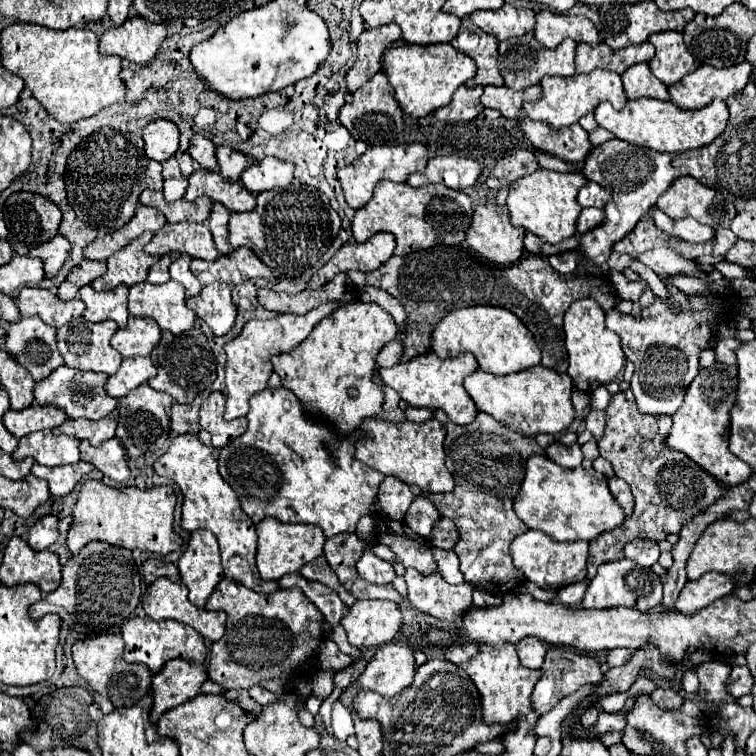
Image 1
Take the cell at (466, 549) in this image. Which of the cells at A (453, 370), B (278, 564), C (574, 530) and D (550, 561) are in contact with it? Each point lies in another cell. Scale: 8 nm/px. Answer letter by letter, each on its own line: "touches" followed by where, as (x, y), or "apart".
A: touches (452, 421)
B: apart
C: touches (520, 487)
D: touches (510, 555)

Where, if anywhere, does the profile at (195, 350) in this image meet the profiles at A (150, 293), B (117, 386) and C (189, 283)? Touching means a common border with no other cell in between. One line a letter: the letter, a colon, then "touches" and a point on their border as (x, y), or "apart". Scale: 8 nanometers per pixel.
A: touches (176, 333)
B: touches (154, 368)
C: apart

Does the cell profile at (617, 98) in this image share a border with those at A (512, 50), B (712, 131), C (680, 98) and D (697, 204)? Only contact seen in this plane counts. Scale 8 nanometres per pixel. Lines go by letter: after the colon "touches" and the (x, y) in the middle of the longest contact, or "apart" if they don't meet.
A: touches (554, 75)
B: touches (611, 105)
C: apart
D: apart

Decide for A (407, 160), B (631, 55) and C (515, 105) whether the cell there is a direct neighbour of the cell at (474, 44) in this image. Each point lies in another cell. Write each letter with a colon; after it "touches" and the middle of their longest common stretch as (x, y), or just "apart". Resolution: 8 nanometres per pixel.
A: apart
B: apart
C: touches (493, 85)

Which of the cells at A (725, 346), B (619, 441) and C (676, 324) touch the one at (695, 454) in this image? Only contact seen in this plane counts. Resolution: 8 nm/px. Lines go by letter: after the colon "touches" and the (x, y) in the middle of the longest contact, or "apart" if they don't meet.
A: touches (725, 363)
B: touches (689, 458)
C: touches (685, 394)

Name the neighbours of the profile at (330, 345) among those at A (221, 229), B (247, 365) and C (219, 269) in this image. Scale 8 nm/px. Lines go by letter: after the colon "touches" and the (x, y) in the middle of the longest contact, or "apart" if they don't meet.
A: apart
B: touches (303, 340)
C: apart

